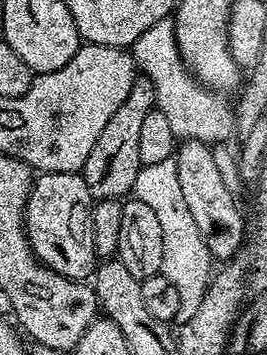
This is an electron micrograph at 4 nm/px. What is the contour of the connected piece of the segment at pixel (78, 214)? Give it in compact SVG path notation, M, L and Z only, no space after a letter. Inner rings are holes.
M51 171L34 178L25 206L25 236L40 263L68 279L85 281L92 276L98 262L91 225L94 202L84 174Z

